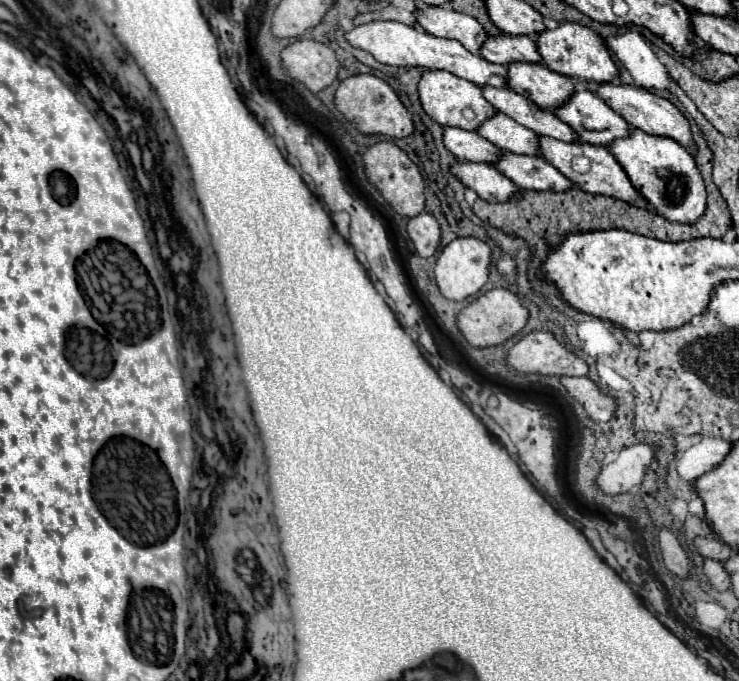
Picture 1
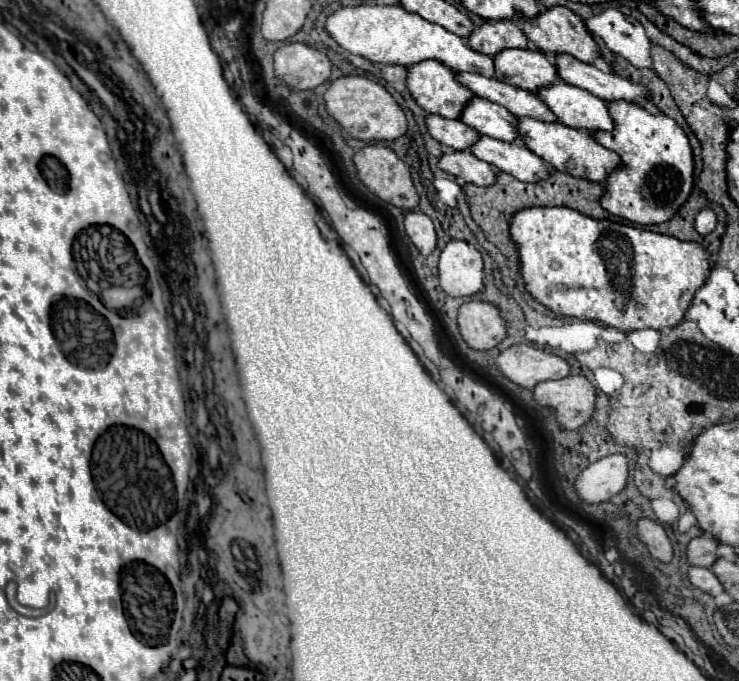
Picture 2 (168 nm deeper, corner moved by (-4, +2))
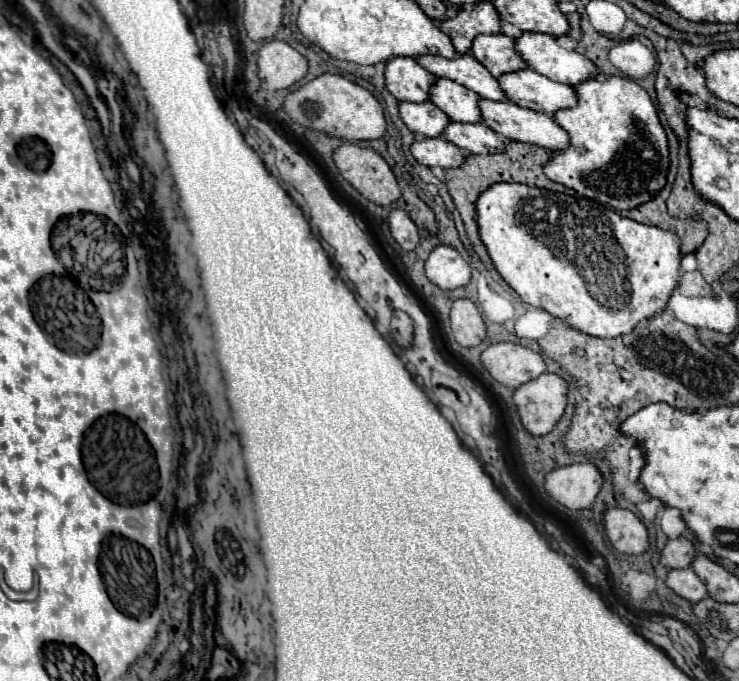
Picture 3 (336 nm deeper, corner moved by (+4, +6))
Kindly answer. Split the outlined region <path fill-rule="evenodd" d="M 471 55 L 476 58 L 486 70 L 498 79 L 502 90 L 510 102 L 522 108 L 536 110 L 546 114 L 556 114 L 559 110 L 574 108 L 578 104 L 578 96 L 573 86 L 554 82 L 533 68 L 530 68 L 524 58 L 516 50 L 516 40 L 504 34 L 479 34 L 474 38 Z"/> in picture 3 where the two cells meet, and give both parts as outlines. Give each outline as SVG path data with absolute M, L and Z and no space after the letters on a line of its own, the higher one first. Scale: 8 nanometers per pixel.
M502 33L476 36L472 42L471 55L496 79L509 72L529 68L516 50L516 40Z
M530 67L497 79L508 100L522 108L556 114L578 104L573 86L554 82Z

